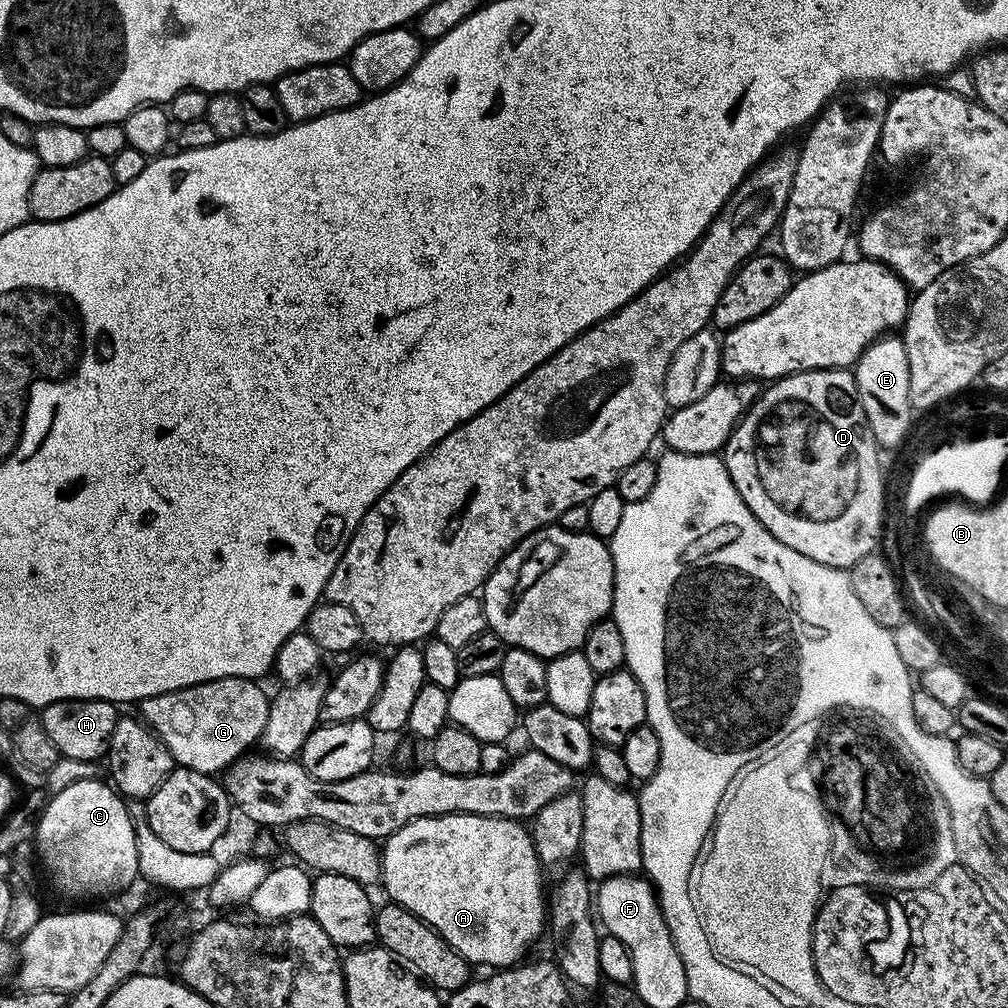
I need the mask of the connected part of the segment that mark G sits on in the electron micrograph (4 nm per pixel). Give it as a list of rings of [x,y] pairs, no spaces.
[[[218,678],[196,684],[193,688],[180,688],[177,692],[167,692],[151,696],[139,701],[139,715],[152,733],[170,750],[173,761],[181,768],[189,768],[195,772],[220,774],[231,768],[235,760],[249,751],[252,743],[259,741],[266,730],[266,718],[270,703],[269,693],[260,689],[255,680],[238,678]]]

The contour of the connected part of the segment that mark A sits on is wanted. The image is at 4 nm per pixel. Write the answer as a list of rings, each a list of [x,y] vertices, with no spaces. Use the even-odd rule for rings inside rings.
[[[427,816],[421,820],[410,822],[402,826],[393,836],[387,837],[382,844],[382,888],[388,891],[387,899],[393,904],[410,910],[422,922],[430,925],[440,937],[462,958],[468,960],[469,965],[489,964],[492,970],[506,969],[525,959],[524,951],[546,932],[546,896],[540,893],[540,870],[542,863],[536,856],[536,844],[532,841],[532,833],[519,820],[507,820],[501,816]]]

